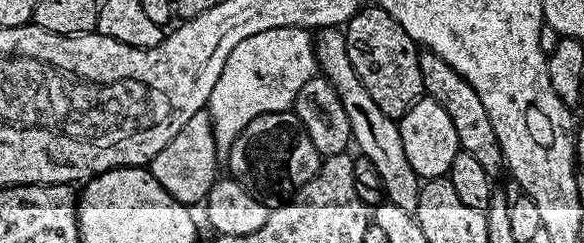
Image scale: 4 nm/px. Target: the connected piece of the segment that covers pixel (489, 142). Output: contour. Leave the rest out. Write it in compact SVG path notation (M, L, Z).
M428 51L419 52L419 75L423 75L423 87L428 96L435 99L451 115L451 124L455 126L455 135L460 152L472 155L477 162L487 171L490 179L497 179L506 168L505 156L499 147L499 139L495 139L495 127L491 127L491 119L479 95L475 95L475 87L451 67L451 63L439 59L439 55Z

